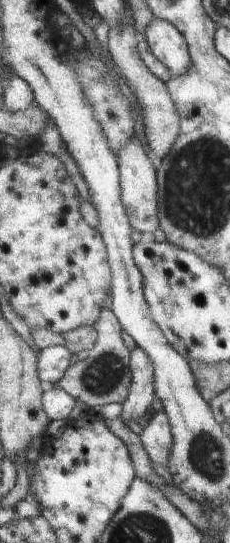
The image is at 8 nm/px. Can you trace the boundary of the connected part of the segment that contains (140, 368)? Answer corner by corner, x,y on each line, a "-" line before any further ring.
137,346
132,351
132,370
134,380
128,400
123,404
124,420
137,422
147,414
158,396
158,385
154,359
148,351

